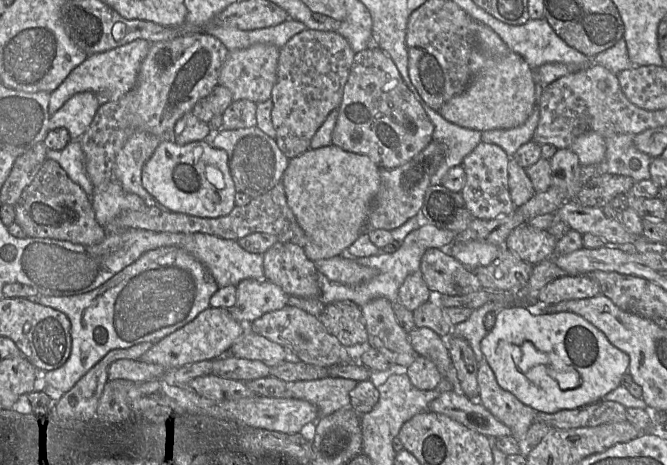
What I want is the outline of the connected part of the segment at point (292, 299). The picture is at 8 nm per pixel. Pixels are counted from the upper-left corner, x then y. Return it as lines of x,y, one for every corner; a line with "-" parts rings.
431,223
422,225
411,231
403,240
400,248
393,253
380,253
378,255
368,257
353,258
358,264
374,268
379,271
379,274
373,279
356,286
348,286
338,282
333,282
318,271
318,280
321,291
320,295
315,298
289,296
287,304
289,306
300,308
315,317
320,316
326,305
338,301
350,300
362,307
373,299
383,297
393,304
398,301
399,288
405,278
410,274
420,272
421,260
426,250
429,248
440,249
441,247
449,247
456,234
457,233
451,230
438,228

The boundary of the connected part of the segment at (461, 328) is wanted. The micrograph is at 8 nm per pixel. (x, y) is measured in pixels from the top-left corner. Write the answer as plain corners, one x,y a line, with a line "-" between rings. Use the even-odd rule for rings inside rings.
488,302
481,307
474,309
471,316
466,321
453,326
451,335
466,339
478,362
485,358
480,347
482,339
488,333
484,325
484,317
488,312
499,311
505,306
509,306
509,304

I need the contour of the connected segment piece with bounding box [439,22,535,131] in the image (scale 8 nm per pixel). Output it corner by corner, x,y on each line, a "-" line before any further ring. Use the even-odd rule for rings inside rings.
476,23
476,48
470,59
470,83
459,95
442,105
439,113
460,127
486,131
522,125
531,115
535,102
534,70
512,51
488,25

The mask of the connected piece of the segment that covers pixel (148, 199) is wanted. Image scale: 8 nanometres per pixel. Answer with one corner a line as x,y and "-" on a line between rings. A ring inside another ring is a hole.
147,132
133,134
117,155
113,167
113,179
122,188
138,195
147,207
161,207
142,185
142,168
159,145
157,137

